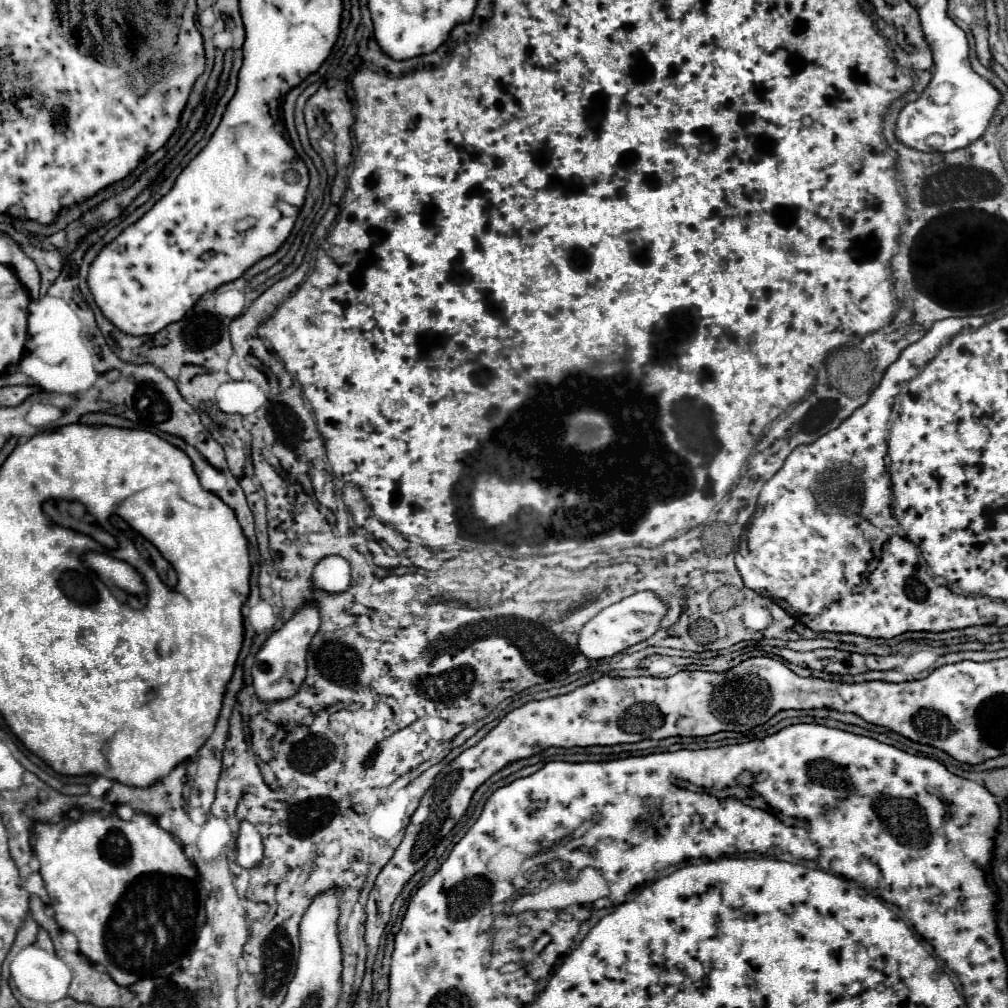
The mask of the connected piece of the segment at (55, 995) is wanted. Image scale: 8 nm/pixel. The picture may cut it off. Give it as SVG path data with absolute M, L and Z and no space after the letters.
M30 945L16 955L10 971L20 993L34 1001L58 1001L68 995L70 969L56 955L50 955L36 945Z

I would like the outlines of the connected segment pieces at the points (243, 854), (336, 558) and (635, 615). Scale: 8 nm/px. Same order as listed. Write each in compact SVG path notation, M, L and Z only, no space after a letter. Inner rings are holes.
M240 821L240 831L236 837L236 863L250 869L258 865L260 859L262 859L262 837L258 829L248 821Z
M328 555L316 563L310 579L314 589L342 593L350 587L350 563L340 555Z
M654 591L634 593L622 601L606 607L594 619L590 619L580 631L578 647L588 659L612 657L624 649L648 639L650 635L654 635L660 627L660 621L666 617L666 613L668 613L668 605L662 601L662 597L658 593L654 593Z

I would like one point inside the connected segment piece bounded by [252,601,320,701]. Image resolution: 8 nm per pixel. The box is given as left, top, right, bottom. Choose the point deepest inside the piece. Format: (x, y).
(280, 666)

